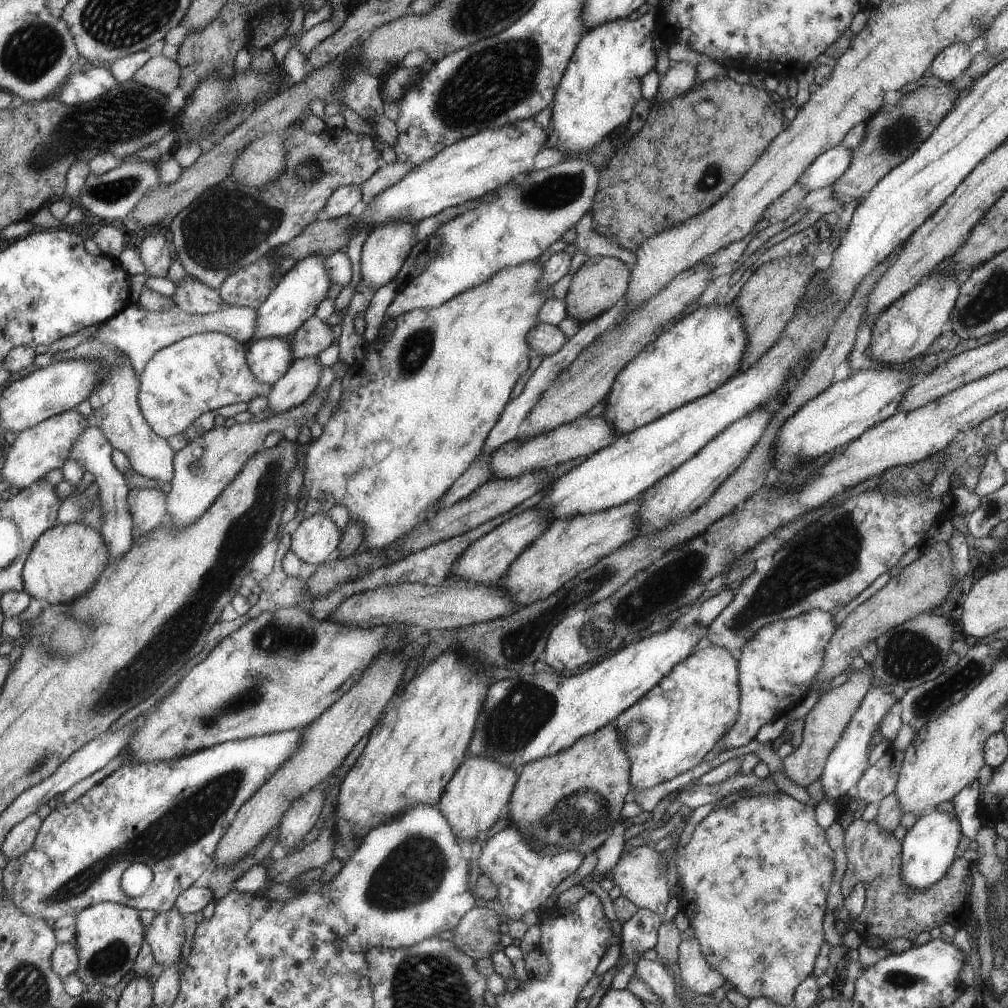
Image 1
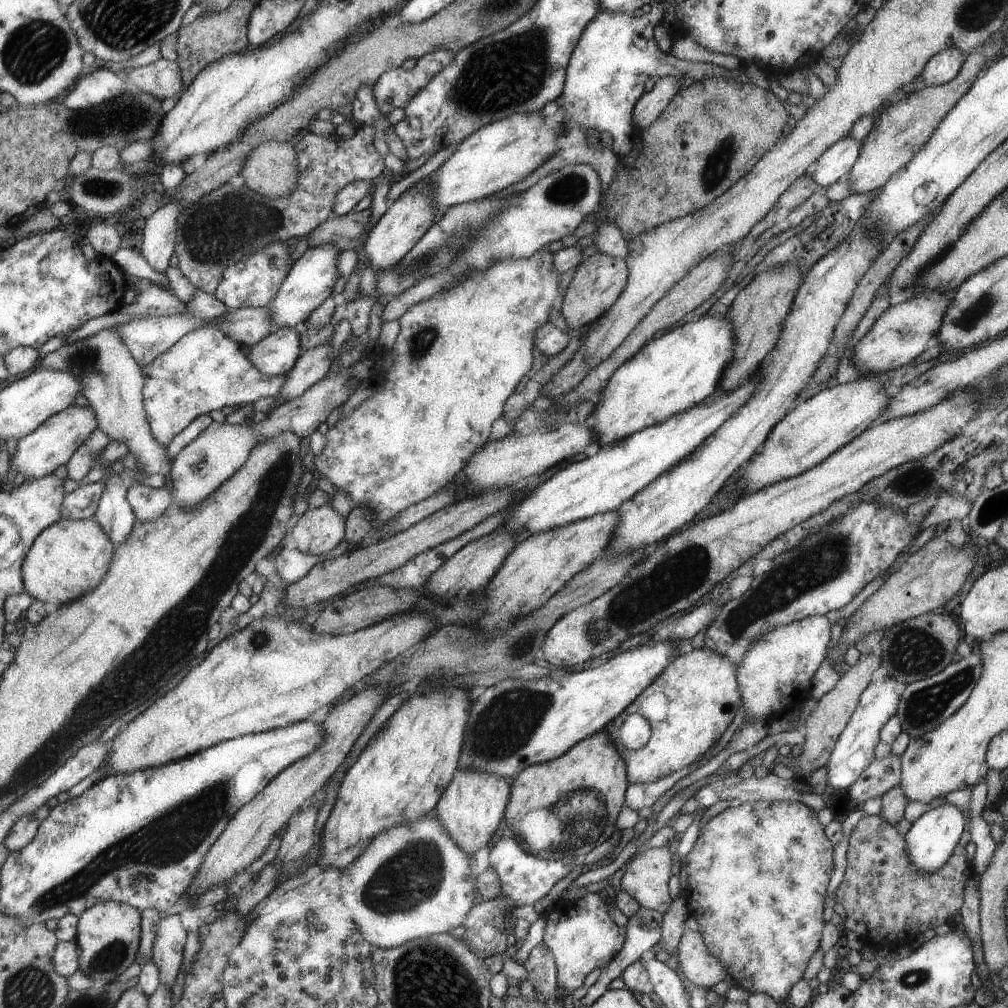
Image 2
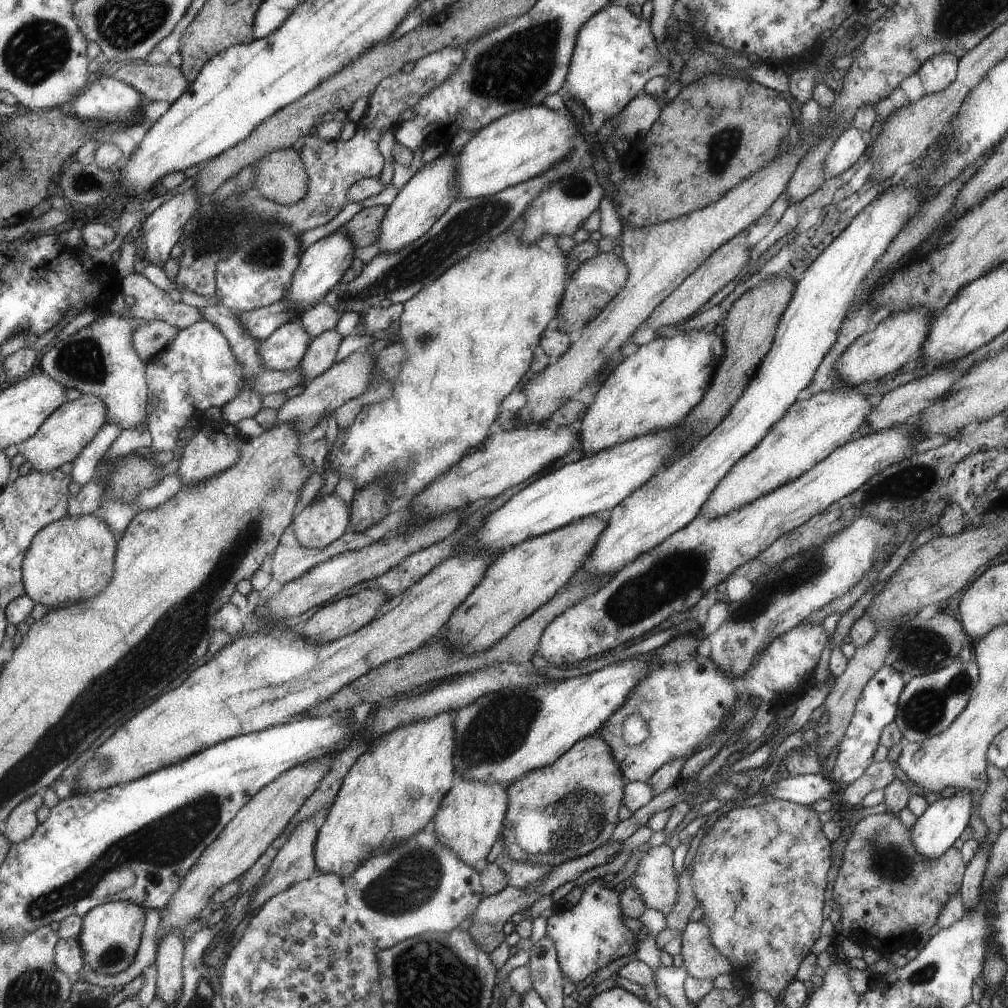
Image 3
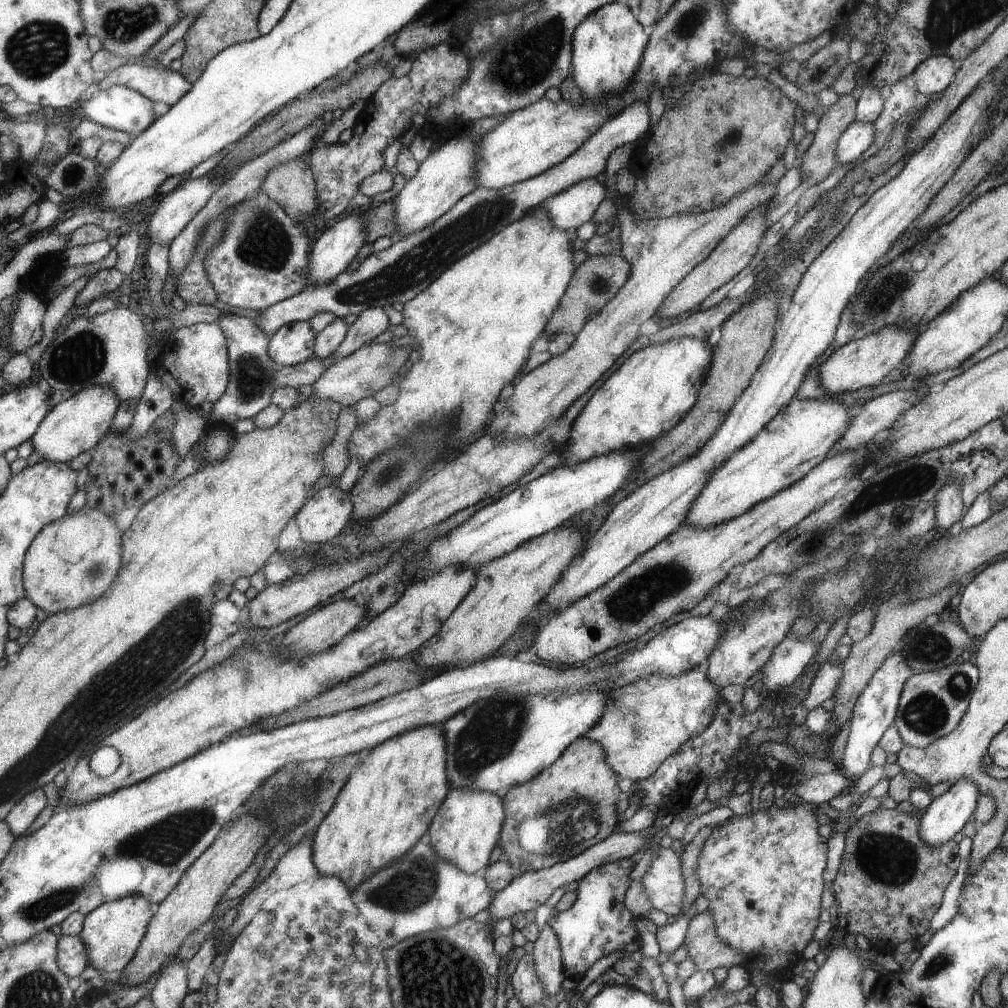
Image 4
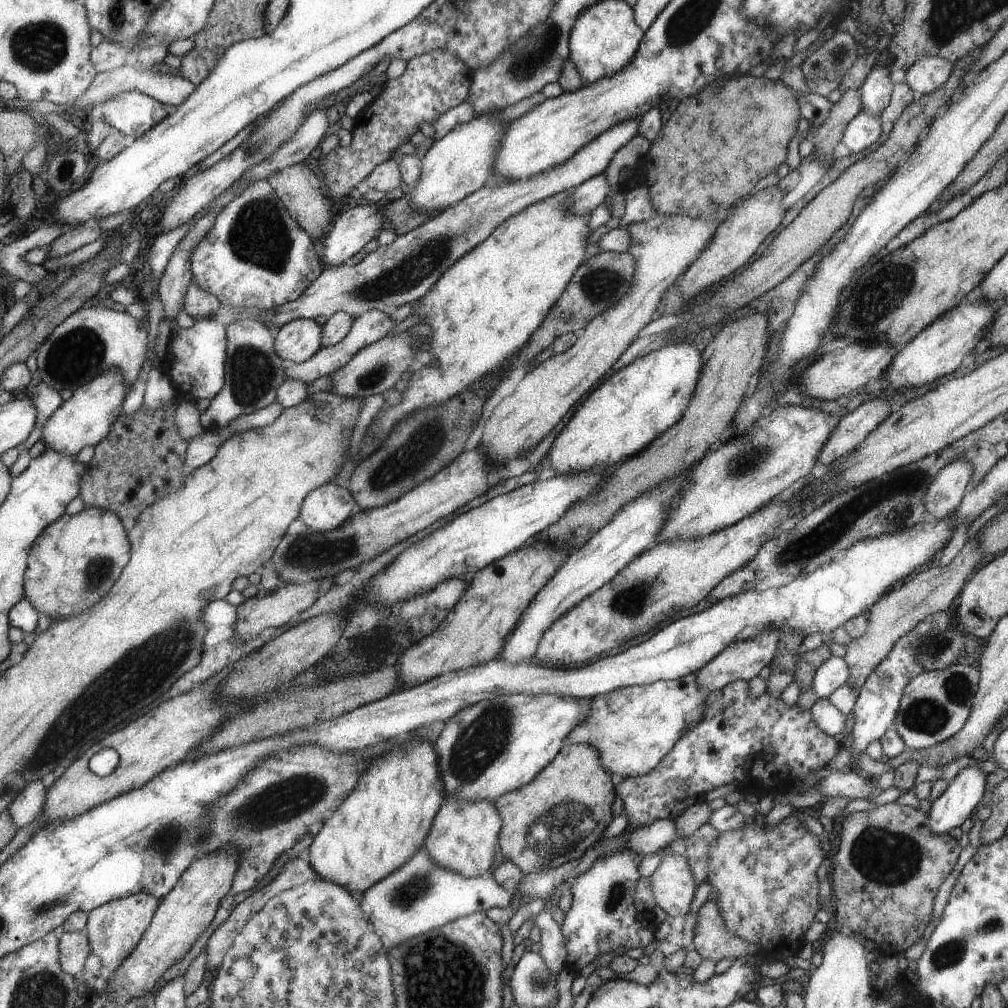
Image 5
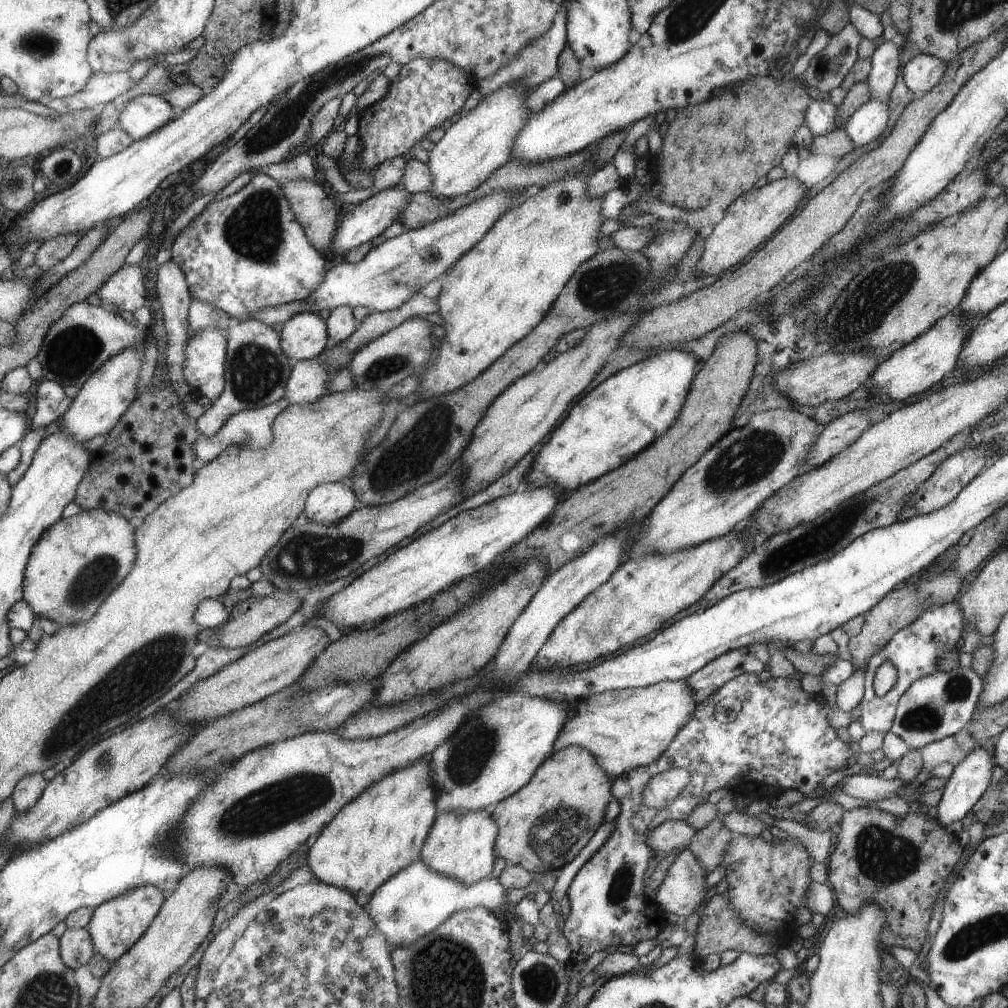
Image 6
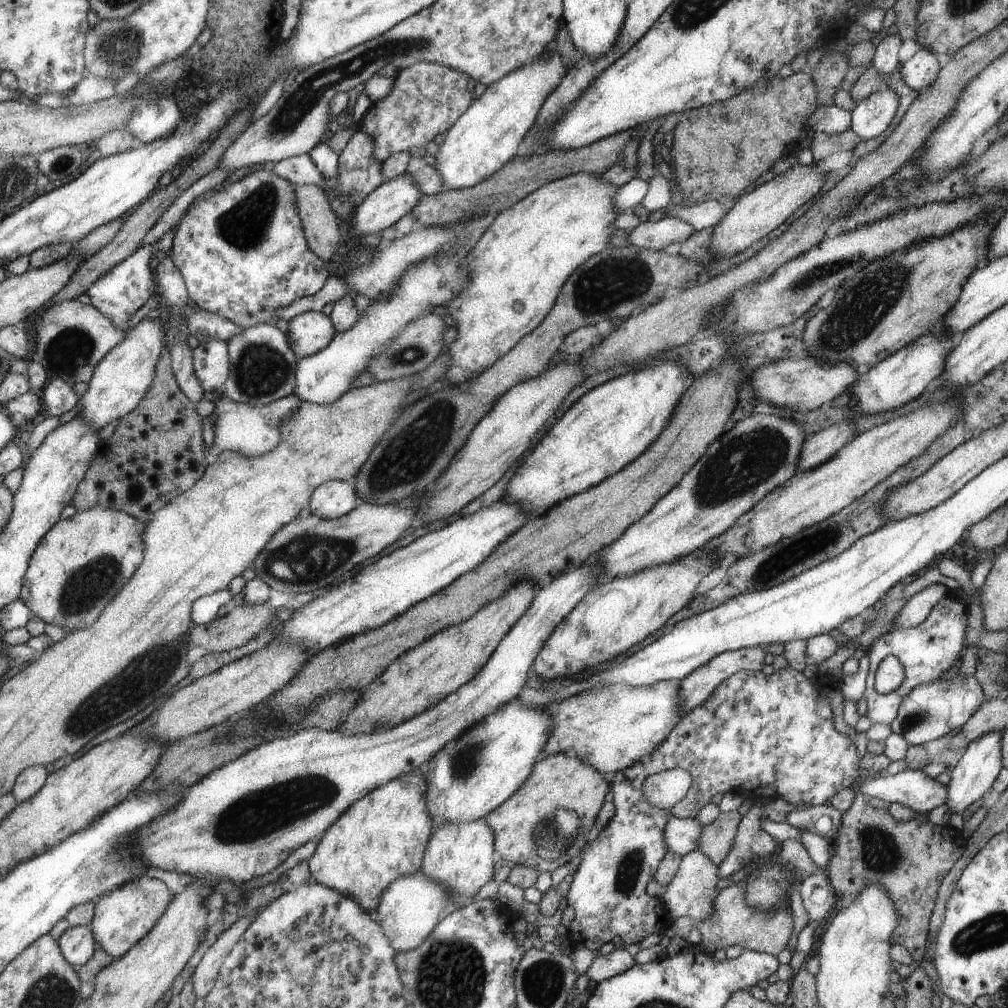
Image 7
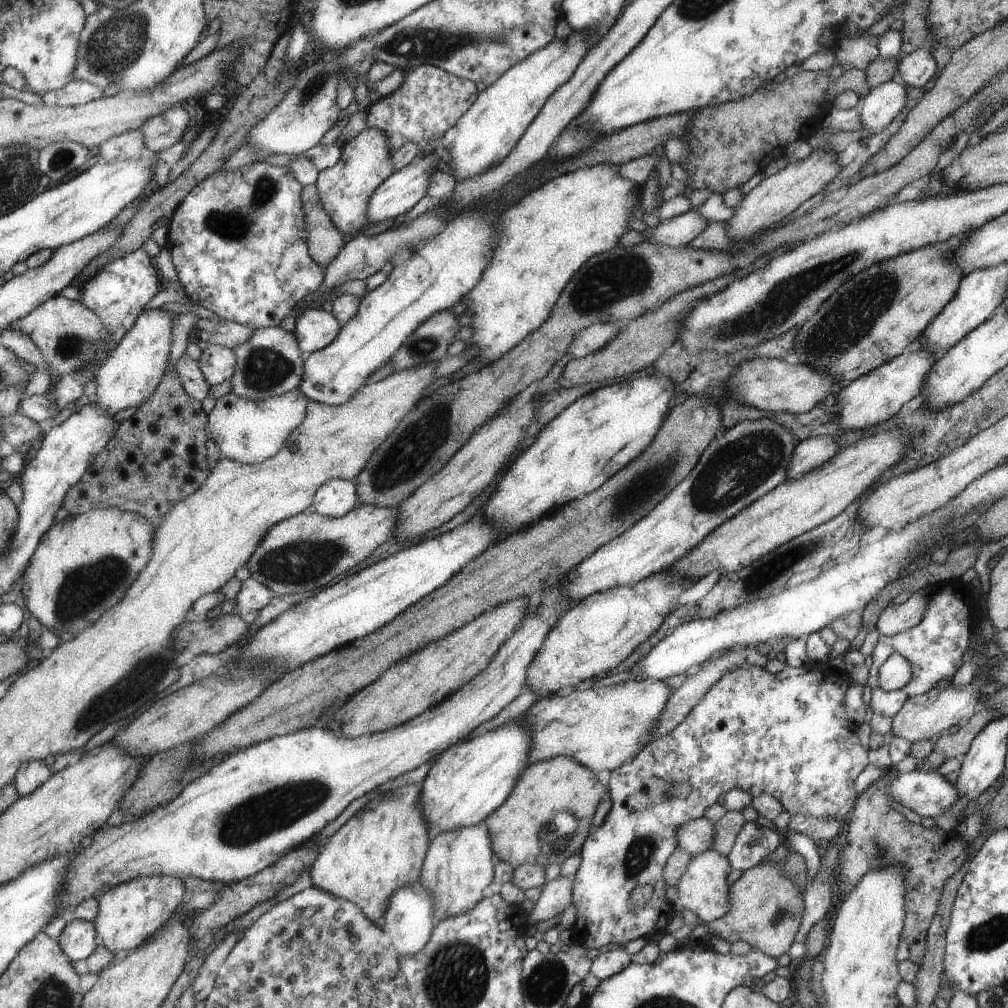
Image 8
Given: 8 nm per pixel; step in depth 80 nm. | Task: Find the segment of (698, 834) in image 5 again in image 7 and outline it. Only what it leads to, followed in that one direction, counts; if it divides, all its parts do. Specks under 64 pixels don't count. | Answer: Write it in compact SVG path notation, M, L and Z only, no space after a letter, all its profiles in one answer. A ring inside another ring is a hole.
M738 811L720 812L713 822L702 826L697 849L713 864L719 865L732 847L741 817Z

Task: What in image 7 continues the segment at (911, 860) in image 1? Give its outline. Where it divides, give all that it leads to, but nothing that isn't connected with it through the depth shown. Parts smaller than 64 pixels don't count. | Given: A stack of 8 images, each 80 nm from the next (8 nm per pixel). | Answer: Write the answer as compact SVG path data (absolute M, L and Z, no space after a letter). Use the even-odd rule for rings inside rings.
M991 730L975 737L963 750L962 755L953 763L950 769L950 781L946 785L946 802L953 813L961 813L973 800L981 798L987 788L997 778L997 772L1001 770L1002 760L999 760L999 740L1002 740L1003 730Z

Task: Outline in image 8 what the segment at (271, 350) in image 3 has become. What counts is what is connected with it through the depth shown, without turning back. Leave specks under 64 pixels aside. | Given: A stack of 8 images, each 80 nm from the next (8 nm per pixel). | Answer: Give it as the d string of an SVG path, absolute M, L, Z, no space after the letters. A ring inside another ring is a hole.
M320 308L303 309L295 315L294 337L305 355L330 344L338 336L341 324L330 312Z

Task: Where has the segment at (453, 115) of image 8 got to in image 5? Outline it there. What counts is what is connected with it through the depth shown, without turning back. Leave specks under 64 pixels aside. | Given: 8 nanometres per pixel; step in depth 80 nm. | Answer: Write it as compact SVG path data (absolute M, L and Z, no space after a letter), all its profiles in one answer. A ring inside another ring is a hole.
M435 49L422 55L415 55L406 62L403 73L394 78L386 79L383 82L379 94L367 105L361 108L354 119L351 131L351 142L344 147L338 146L331 150L324 157L314 154L313 166L323 172L325 177L324 183L330 189L330 196L339 199L349 196L347 190L353 187L362 188L364 178L379 164L391 158L392 153L398 148L409 142L409 137L418 130L421 122L429 122L433 124L443 112L447 112L451 106L457 106L459 102L465 100L470 90L470 80L473 71L467 68L467 65L455 55L447 52L445 49Z

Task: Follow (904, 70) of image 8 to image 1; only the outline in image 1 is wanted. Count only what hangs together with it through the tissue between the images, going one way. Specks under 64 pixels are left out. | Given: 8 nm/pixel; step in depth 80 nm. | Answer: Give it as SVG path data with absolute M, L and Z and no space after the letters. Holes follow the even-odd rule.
M956 42L946 46L934 60L930 62L929 72L943 83L953 82L959 73L971 64L971 54L967 51L967 44Z

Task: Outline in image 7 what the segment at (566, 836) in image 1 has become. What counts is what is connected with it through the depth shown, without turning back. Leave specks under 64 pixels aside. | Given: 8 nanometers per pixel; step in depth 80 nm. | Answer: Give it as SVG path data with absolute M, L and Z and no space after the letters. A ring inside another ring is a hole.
M557 753L550 757L535 760L533 768L522 785L497 809L487 813L484 819L495 835L495 852L505 862L514 865L533 867L541 871L553 871L565 864L565 860L577 856L581 848L587 844L587 834L593 824L595 814L603 804L603 796L608 794L607 784L603 782L601 773L590 764L576 756ZM547 818L547 830L539 834L539 854L535 854L533 832L535 826ZM569 849L569 852L566 852ZM563 853L569 856L563 856Z

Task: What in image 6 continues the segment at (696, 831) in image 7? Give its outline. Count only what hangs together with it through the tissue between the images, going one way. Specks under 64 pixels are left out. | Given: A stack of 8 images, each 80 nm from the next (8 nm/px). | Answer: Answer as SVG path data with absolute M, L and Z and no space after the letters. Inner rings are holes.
M669 819L650 830L646 836L646 843L658 855L681 852L687 849L695 831L684 819Z

